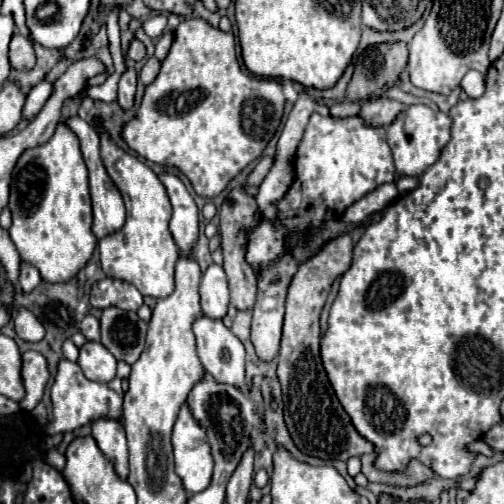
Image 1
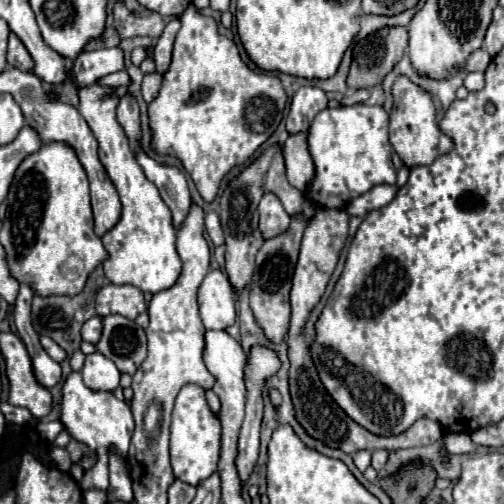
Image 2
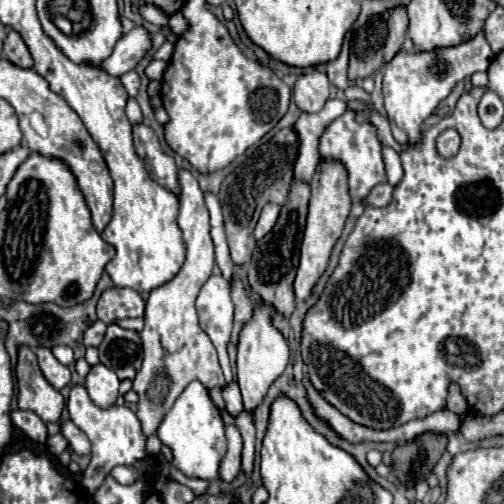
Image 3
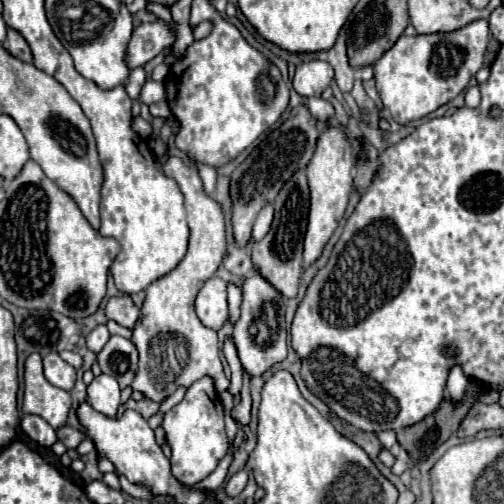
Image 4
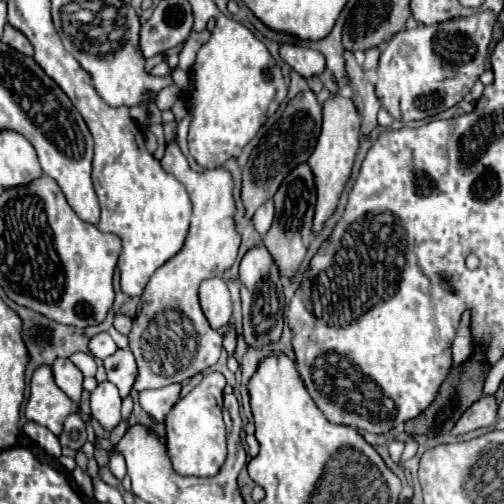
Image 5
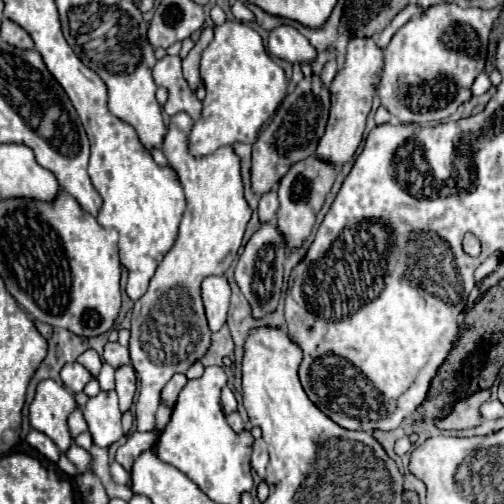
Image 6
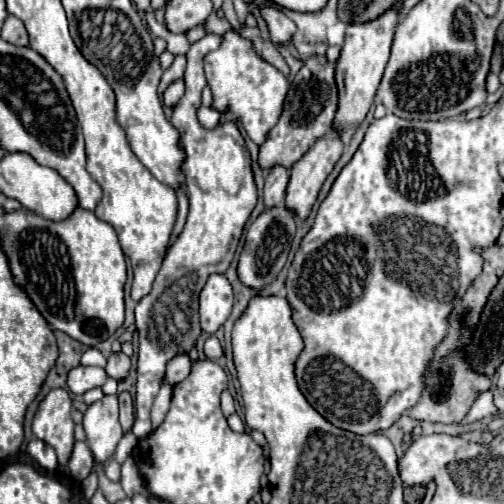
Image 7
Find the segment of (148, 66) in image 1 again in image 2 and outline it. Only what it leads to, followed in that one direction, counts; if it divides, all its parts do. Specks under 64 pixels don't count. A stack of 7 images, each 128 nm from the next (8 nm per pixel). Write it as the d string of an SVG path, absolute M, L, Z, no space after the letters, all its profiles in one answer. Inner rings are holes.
M158 72L144 76L144 82L142 82L142 96L144 96L146 104L150 104L150 102L156 98L156 94L160 92L160 84L162 84L162 76L160 76Z

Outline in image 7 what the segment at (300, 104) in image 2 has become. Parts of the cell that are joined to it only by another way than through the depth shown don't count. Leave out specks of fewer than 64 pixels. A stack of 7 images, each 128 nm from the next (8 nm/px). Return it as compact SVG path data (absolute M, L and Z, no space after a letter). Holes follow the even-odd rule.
M262 6L260 8L260 16L266 20L268 30L270 30L270 38L272 38L274 44L286 44L286 42L290 42L292 34L296 32L296 24L288 16L284 16L274 6Z

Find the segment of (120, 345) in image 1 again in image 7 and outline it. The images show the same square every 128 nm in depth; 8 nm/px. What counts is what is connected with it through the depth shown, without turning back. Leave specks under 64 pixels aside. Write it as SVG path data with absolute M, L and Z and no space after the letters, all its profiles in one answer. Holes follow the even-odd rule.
M122 392L120 394L120 424L124 434L132 430L132 422L134 422L134 402L128 392Z

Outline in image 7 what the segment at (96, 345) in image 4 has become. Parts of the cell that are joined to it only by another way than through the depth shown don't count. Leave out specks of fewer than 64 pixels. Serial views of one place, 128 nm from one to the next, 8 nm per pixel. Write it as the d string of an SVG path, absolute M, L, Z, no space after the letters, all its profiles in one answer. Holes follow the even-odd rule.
M118 352L118 354L112 354L108 358L108 364L106 364L106 374L114 380L124 380L130 372L130 358L124 354L124 352Z

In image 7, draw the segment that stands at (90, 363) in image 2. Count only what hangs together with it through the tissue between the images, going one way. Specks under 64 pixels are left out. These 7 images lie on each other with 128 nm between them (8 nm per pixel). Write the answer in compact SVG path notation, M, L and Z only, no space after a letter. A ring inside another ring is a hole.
M104 396L102 400L88 406L84 414L86 444L94 454L96 464L104 464L116 450L122 428L118 424L118 398Z

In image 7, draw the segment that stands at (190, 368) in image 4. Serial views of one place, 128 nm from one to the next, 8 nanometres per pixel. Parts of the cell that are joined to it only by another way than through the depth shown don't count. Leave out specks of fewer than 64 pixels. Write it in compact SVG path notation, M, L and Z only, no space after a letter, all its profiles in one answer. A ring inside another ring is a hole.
M206 34L202 40L190 46L186 54L188 66L184 72L186 92L182 100L174 106L172 114L172 124L180 130L182 148L188 154L184 162L184 174L190 210L182 234L166 252L152 292L136 306L136 328L140 332L138 384L134 400L136 420L132 428L136 438L148 436L148 432L152 430L150 408L166 374L166 362L180 352L190 352L190 348L196 344L196 338L200 336L198 294L210 274L224 274L228 270L240 242L244 224L258 200L252 160L236 122L222 122L216 128L206 130L196 116L200 108L202 88L206 86L204 56L216 50L220 44L222 36Z

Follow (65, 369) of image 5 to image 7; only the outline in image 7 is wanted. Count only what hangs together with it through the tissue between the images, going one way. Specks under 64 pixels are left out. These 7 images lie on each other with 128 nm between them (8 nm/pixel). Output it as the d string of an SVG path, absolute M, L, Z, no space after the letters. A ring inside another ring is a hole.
M78 366L68 374L68 388L74 394L84 394L92 388L100 388L106 382L104 368L90 368L90 366Z

